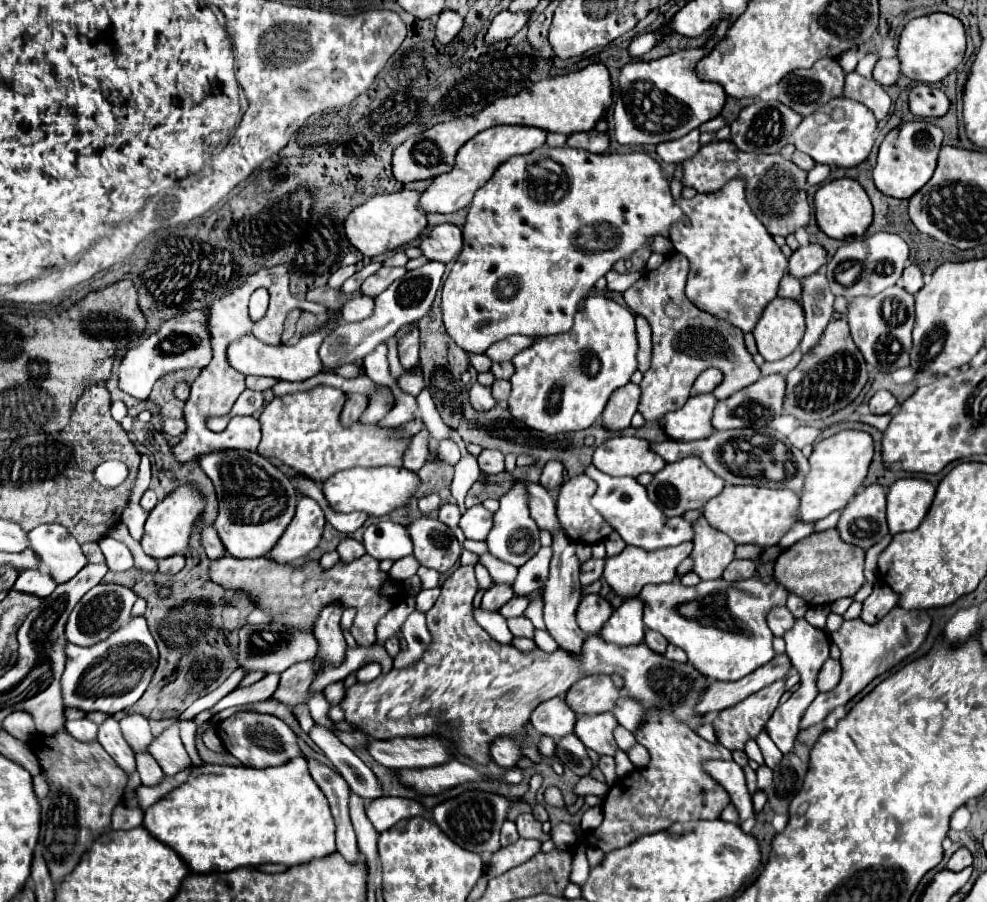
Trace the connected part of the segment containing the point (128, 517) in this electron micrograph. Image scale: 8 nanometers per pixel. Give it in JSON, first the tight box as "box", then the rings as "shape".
{"box":[121,503,147,541],"shape":[[[133,503],[128,504],[121,516],[121,521],[137,541],[141,541],[143,537],[145,520],[147,520],[147,512],[139,504]]]}

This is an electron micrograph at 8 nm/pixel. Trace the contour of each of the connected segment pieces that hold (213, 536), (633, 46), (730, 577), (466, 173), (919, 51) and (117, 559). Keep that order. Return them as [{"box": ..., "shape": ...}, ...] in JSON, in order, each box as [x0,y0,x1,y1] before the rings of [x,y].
[{"box":[201,526,225,560],"shape":[[[209,526],[209,528],[203,528],[201,538],[203,538],[205,552],[207,552],[207,556],[209,556],[211,560],[219,560],[219,558],[225,556],[225,546],[223,546],[219,534],[215,532],[215,528],[211,528],[211,526]]]},{"box":[627,30,663,58],"shape":[[[659,30],[639,34],[637,38],[631,40],[631,44],[629,44],[627,50],[629,50],[629,54],[631,54],[633,58],[641,58],[641,56],[647,54],[651,48],[655,48],[655,46],[661,42],[661,38],[663,38],[663,32],[659,32]]]},{"box":[723,560,757,582],"shape":[[[733,560],[723,572],[723,580],[737,582],[737,580],[747,580],[755,574],[757,574],[757,564],[753,560]]]},{"box":[421,126,547,212],"shape":[[[495,126],[485,132],[479,132],[475,138],[465,142],[461,150],[457,152],[457,160],[451,172],[441,174],[433,184],[421,194],[421,210],[429,212],[457,212],[461,208],[467,208],[473,200],[473,194],[489,182],[493,172],[511,156],[515,154],[529,154],[535,148],[541,148],[547,144],[547,130],[535,128],[535,126]]]},{"box":[897,12,967,84],"shape":[[[935,12],[927,14],[921,18],[913,18],[901,32],[899,38],[899,48],[897,48],[897,58],[901,62],[901,72],[915,80],[915,82],[925,82],[933,84],[943,80],[951,70],[955,70],[967,50],[967,32],[965,26],[959,18],[945,14],[945,12]]]},{"box":[99,538,133,572],"shape":[[[103,538],[99,546],[107,558],[107,566],[111,572],[125,572],[133,568],[133,556],[123,542],[117,542],[113,538]]]}]

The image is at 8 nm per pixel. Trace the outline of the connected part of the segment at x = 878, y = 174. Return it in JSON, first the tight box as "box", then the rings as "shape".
{"box":[873,120,943,198],"shape":[[[913,120],[899,126],[897,136],[893,130],[885,136],[879,146],[877,166],[873,170],[875,186],[893,198],[911,198],[917,190],[921,190],[933,176],[937,166],[937,154],[943,144],[943,130],[931,120]]]}

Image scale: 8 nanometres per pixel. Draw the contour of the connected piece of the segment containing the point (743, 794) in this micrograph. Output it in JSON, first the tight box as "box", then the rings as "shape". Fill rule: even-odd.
{"box":[705,760,755,820],"shape":[[[711,760],[705,764],[705,770],[729,792],[731,802],[737,806],[739,814],[747,820],[755,816],[753,810],[753,800],[747,790],[747,782],[743,776],[743,770],[735,762],[721,762],[721,760]]]}

